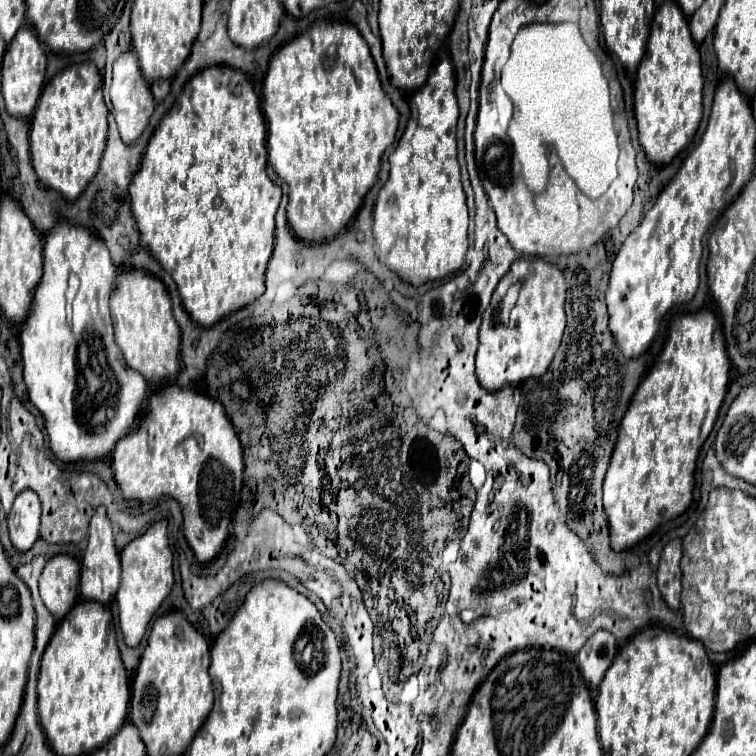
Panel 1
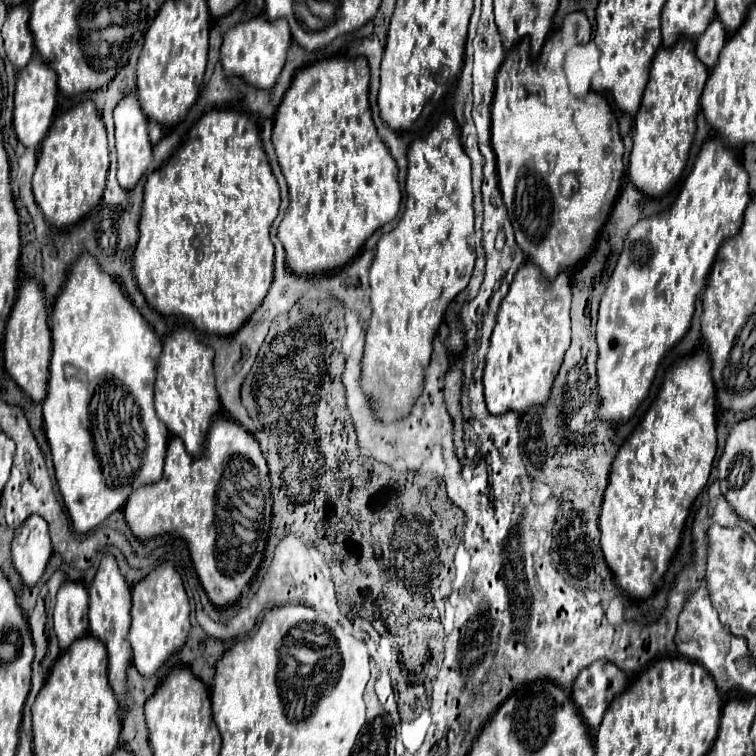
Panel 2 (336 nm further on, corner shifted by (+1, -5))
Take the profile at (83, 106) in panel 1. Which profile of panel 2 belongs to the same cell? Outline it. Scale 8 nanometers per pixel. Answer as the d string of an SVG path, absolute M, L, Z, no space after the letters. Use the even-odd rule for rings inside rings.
M79 103L77 107L55 117L47 137L39 145L37 169L33 173L33 195L45 219L51 225L63 229L75 225L81 217L85 217L105 191L107 169L107 133L101 115L95 109L95 103Z

